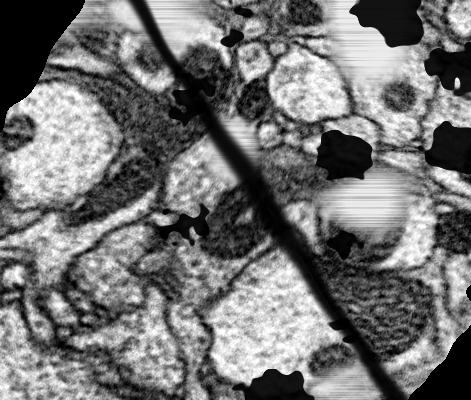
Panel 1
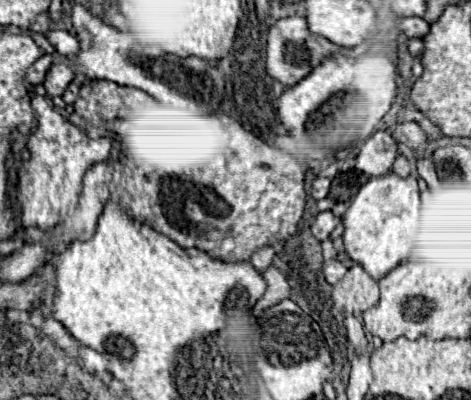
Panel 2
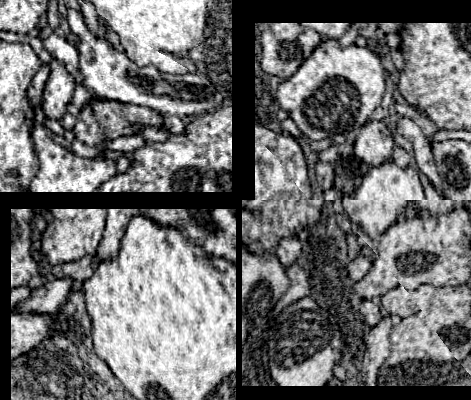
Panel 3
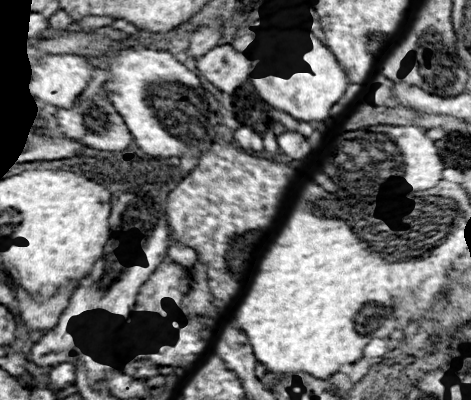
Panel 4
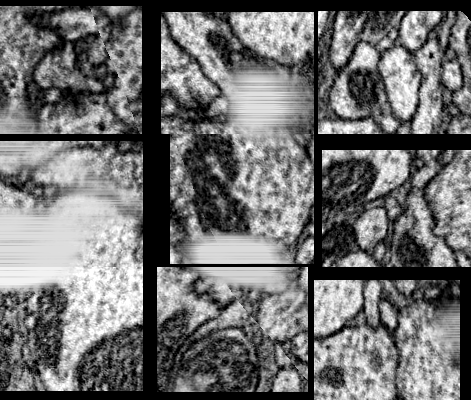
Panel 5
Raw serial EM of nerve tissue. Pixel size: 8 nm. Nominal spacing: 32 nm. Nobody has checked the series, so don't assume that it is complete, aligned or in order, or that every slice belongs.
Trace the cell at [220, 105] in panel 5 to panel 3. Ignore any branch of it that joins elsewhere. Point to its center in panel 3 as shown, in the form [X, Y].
[173, 124]

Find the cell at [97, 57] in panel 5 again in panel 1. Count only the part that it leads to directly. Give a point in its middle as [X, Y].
[63, 311]

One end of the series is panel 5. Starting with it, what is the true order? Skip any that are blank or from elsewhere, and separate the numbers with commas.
5, 4, 1, 2, 3

